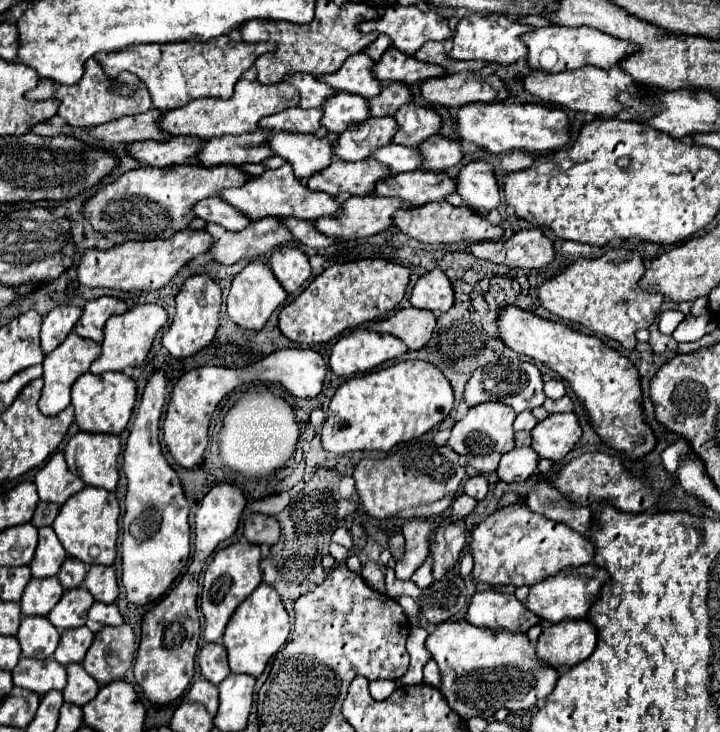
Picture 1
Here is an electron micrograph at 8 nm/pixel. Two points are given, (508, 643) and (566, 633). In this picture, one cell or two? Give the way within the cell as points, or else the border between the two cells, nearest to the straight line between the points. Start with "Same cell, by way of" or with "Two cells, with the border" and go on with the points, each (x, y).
Two cells, with the border (534, 644), (535, 655), (538, 656), (539, 663), (542, 663), (545, 667), (555, 668), (555, 671), (559, 671), (561, 673)

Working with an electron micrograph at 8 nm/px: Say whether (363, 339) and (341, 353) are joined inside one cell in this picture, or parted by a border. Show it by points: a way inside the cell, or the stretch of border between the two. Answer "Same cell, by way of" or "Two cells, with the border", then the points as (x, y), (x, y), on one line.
Same cell, by way of (342, 349)

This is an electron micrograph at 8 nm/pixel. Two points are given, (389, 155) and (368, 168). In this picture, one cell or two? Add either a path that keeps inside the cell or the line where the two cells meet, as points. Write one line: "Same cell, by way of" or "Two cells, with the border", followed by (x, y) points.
Two cells, with the border (371, 157), (374, 157), (379, 163), (385, 164), (390, 169), (391, 175)

